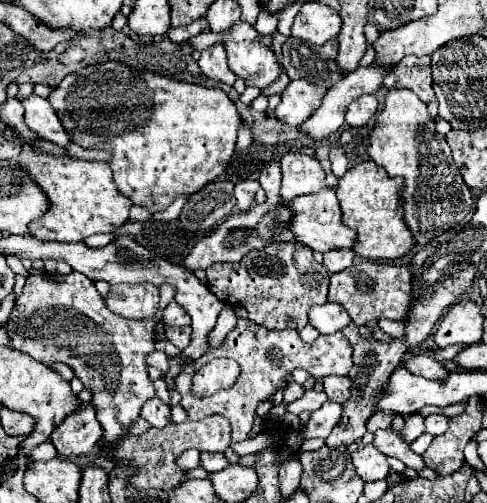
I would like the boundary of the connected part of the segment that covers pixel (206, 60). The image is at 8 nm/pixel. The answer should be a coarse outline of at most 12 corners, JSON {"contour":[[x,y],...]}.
{"contour":[[220,44],[200,54],[202,74],[228,86],[236,76],[226,64]]}

